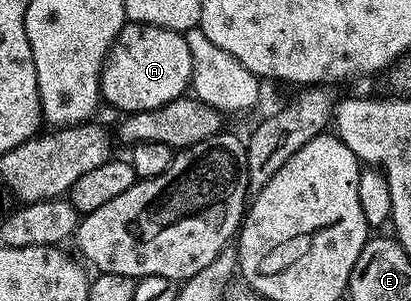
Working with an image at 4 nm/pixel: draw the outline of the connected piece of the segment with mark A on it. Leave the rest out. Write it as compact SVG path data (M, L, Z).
M127 22L114 39L114 46L110 49L108 59L109 62L102 70L102 99L110 102L118 113L147 111L160 105L168 105L168 101L176 101L187 94L194 78L192 53L188 53L185 34L163 27L153 27L147 23Z

